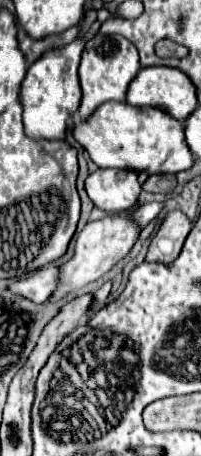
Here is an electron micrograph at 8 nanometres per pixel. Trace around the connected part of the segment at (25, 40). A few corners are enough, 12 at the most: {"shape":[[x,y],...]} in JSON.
{"shape":[[19,31],[19,49],[31,65],[45,53],[45,39]]}

